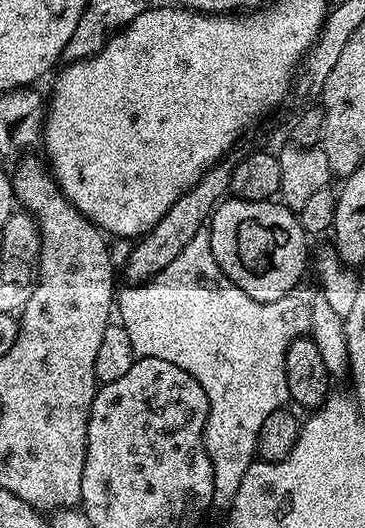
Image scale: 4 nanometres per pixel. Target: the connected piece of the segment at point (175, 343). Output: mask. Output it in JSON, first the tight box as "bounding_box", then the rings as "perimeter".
{"bounding_box":[117,230,311,509],"perimeter":[[[206,230],[198,231],[189,241],[189,245],[185,245],[185,249],[181,249],[181,253],[177,253],[177,257],[173,257],[173,262],[160,275],[154,275],[147,283],[127,285],[124,288],[124,291],[122,288],[117,295],[117,319],[125,329],[125,333],[129,333],[129,341],[133,345],[136,356],[140,359],[157,357],[157,361],[169,361],[173,365],[177,365],[177,369],[185,369],[185,373],[189,373],[189,377],[193,377],[197,381],[197,385],[201,385],[201,389],[205,389],[205,397],[211,408],[209,409],[207,424],[203,430],[203,444],[215,474],[213,477],[214,506],[216,508],[223,507],[223,509],[230,508],[232,501],[235,499],[237,488],[241,486],[241,477],[245,477],[245,469],[249,469],[249,465],[256,462],[261,424],[265,422],[265,417],[269,417],[269,413],[288,406],[291,394],[289,393],[287,374],[285,373],[285,357],[291,342],[294,339],[306,336],[310,332],[311,312],[308,304],[306,302],[298,303],[295,297],[278,299],[272,303],[262,303],[261,301],[255,301],[253,297],[249,297],[224,273],[221,265],[217,265],[217,257],[213,257],[213,249],[211,248],[211,236]]]}

